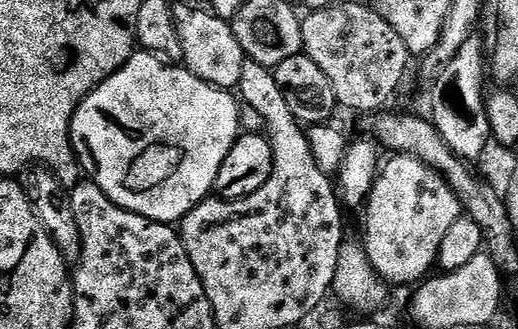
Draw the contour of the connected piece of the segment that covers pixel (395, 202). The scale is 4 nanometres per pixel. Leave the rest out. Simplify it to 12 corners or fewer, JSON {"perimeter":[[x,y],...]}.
{"perimeter":[[396,154],[366,201],[362,247],[389,285],[437,267],[460,220],[439,172]]}

